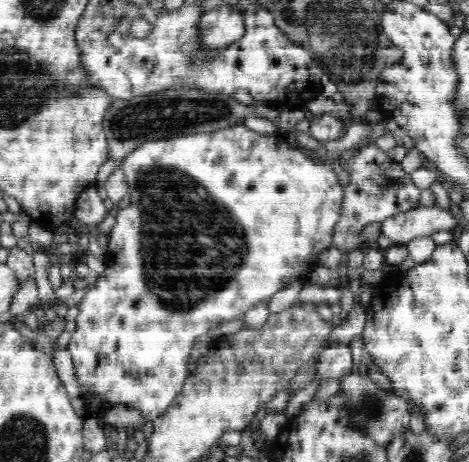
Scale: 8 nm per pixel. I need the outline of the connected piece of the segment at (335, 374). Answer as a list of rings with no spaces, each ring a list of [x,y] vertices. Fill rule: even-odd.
[[[333,343],[324,348],[319,356],[319,362],[316,368],[316,377],[320,379],[319,386],[324,384],[329,378],[338,379],[339,377],[345,377],[352,374],[353,358],[350,344]]]

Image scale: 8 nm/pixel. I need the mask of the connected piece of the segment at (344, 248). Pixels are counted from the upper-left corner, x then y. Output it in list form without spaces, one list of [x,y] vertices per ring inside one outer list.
[[[376,143],[362,146],[348,161],[350,181],[345,187],[343,196],[343,212],[336,224],[333,233],[332,247],[336,247],[342,254],[354,251],[351,245],[360,243],[360,230],[373,222],[381,222],[395,214],[408,212],[416,208],[421,197],[421,188],[418,188],[406,173],[400,163],[393,161],[376,147]]]

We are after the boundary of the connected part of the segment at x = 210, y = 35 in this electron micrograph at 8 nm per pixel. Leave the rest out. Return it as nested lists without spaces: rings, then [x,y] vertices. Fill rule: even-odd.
[[[230,5],[217,6],[204,15],[199,28],[202,30],[202,44],[208,49],[220,49],[245,34],[244,13]]]

